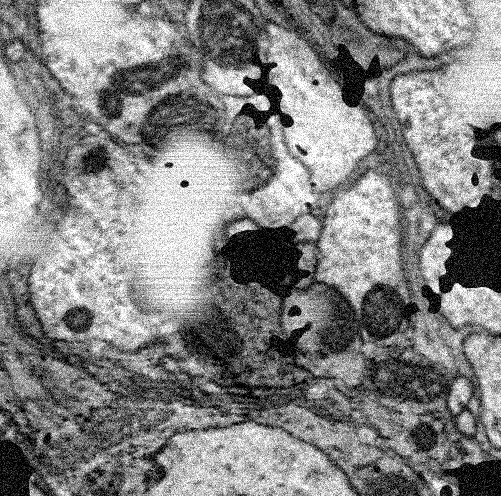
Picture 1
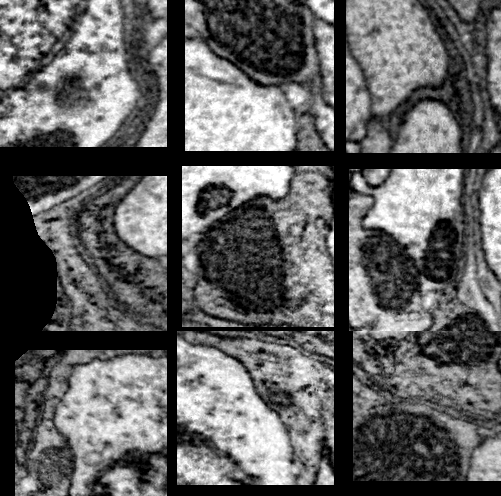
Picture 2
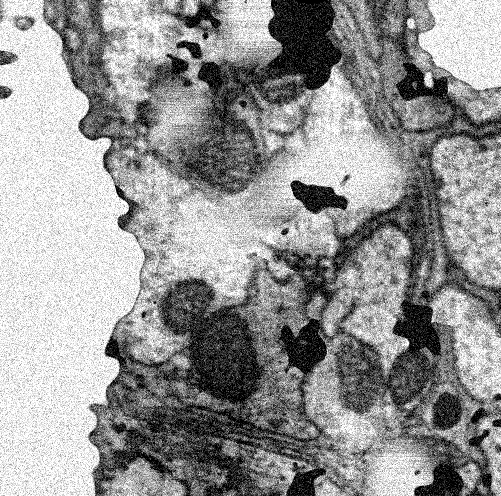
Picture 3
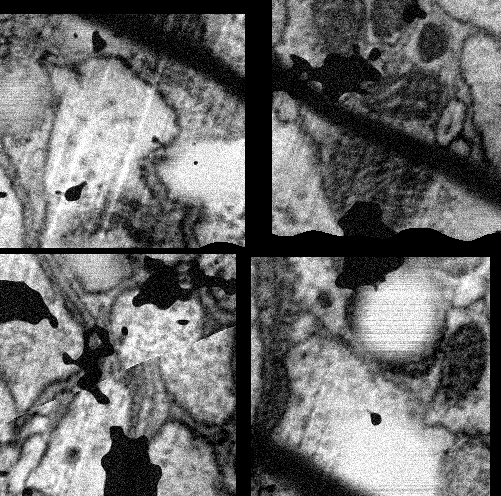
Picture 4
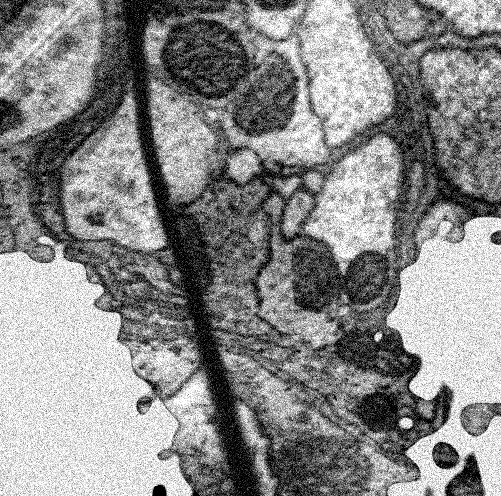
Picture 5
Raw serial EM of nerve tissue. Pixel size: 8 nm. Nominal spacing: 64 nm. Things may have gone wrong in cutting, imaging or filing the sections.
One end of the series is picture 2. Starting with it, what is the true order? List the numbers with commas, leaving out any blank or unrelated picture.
2, 4, 3, 5, 1

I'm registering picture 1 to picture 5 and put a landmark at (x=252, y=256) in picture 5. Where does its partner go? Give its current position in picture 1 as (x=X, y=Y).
(x=268, y=307)

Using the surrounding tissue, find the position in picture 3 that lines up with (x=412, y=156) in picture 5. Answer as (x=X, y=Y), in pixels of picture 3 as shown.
(x=422, y=251)

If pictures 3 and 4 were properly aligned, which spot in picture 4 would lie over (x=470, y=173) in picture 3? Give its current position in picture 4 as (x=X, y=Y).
(x=151, y=336)

